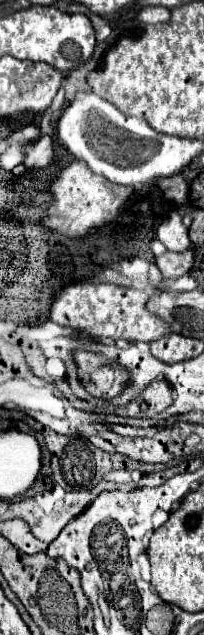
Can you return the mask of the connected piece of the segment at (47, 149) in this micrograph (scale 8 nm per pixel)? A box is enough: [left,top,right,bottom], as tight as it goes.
[24,135,54,169]

